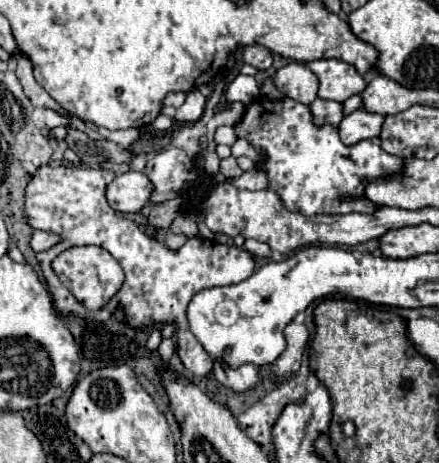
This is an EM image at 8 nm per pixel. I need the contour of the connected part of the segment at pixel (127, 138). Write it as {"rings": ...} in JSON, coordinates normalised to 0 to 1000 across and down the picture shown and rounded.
{"rings":[[[221,274],[221,283],[230,283],[230,292],[235,296],[244,296],[244,300],[253,300],[253,305],[262,305],[262,309],[276,309],[276,313],[285,313],[285,317],[294,317],[303,305],[312,305],[317,300],[317,287],[312,287],[312,279],[280,279],[280,283],[248,283],[248,279],[239,279],[239,274]]]}

